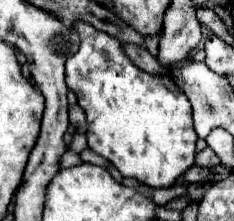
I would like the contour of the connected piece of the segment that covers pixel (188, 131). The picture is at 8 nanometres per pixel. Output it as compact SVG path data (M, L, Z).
M76 20L72 28L80 36L78 52L66 60L66 84L76 94L80 108L88 120L88 146L96 154L108 158L116 170L126 178L136 178L154 188L172 186L174 180L194 164L196 132L192 126L192 108L188 98L170 78L154 78L152 74L136 68L122 52L120 40L96 30L92 24Z

